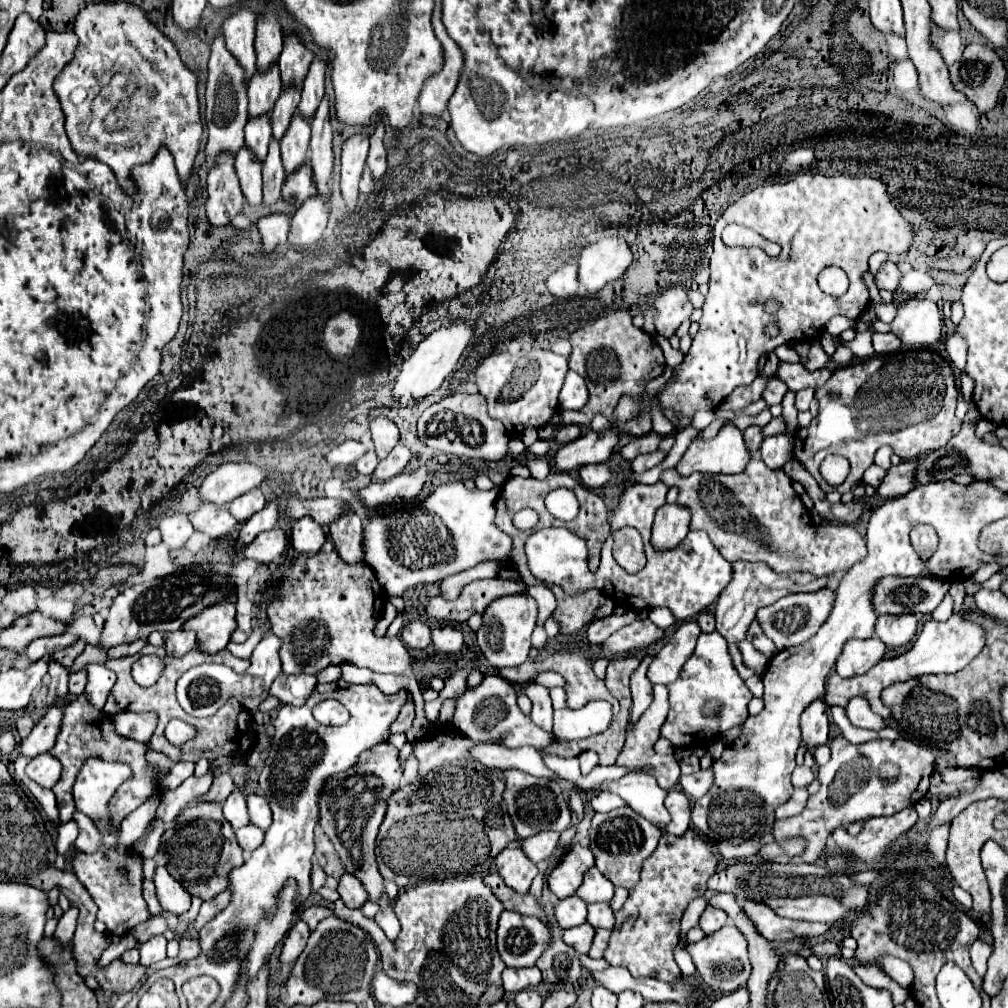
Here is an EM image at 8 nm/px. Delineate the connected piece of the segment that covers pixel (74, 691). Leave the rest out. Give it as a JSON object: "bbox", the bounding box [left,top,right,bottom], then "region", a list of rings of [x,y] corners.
{"bbox":[69,670,87,696],"region":[[[79,670],[79,672],[71,672],[69,674],[69,694],[71,696],[81,696],[85,690],[85,682],[87,682],[87,670]]]}

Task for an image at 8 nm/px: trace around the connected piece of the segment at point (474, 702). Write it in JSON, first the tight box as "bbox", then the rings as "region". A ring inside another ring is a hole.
{"bbox":[453,674,553,752],"region":[[[489,674],[483,678],[483,682],[465,692],[457,700],[457,710],[453,716],[453,724],[457,730],[461,730],[471,740],[491,740],[491,738],[503,738],[503,744],[507,748],[519,748],[523,744],[529,744],[537,748],[539,752],[553,742],[553,734],[541,730],[537,724],[533,724],[517,706],[517,694],[511,682],[503,680],[497,674]]]}

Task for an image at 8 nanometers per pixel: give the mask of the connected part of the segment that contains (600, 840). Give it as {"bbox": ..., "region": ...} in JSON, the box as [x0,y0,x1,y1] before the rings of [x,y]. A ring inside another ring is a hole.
{"bbox":[591,806,661,890],"region":[[[627,806],[617,808],[607,814],[595,814],[591,824],[591,852],[595,854],[595,866],[615,884],[631,890],[639,882],[641,864],[647,860],[647,856],[657,848],[657,842],[661,838],[661,830],[649,820],[645,820],[641,814],[635,814]]]}

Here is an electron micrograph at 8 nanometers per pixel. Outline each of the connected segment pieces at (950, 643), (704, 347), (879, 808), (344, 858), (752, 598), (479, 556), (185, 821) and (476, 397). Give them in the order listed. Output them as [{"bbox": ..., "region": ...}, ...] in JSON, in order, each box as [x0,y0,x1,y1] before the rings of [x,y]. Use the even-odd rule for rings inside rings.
[{"bbox":[825,614,985,718],"region":[[[953,614],[947,622],[937,622],[937,620],[927,620],[923,624],[923,630],[919,638],[915,640],[913,648],[897,658],[881,660],[875,664],[869,672],[853,678],[841,678],[833,674],[829,678],[829,690],[825,694],[825,702],[829,706],[847,706],[847,702],[853,696],[865,696],[867,702],[871,704],[871,710],[883,718],[889,718],[889,708],[881,702],[881,690],[891,686],[893,682],[905,682],[911,678],[917,678],[921,674],[949,674],[949,672],[959,672],[965,668],[985,646],[985,634],[983,628],[977,626],[975,622],[969,622],[963,618],[963,614]]]},{"bbox":[659,174,913,428],"region":[[[799,174],[791,182],[761,186],[741,196],[725,210],[713,228],[711,282],[703,304],[703,318],[685,362],[675,370],[675,378],[659,392],[663,410],[671,408],[677,424],[685,428],[691,424],[695,410],[717,408],[737,386],[751,384],[759,374],[757,364],[763,352],[771,352],[785,342],[817,340],[825,322],[837,314],[857,320],[869,304],[869,288],[863,282],[869,256],[881,248],[887,248],[887,254],[901,254],[911,240],[913,224],[909,224],[891,202],[887,184],[875,178]],[[729,222],[743,224],[767,240],[777,242],[783,248],[781,254],[771,258],[755,246],[725,246],[721,242],[721,230]],[[825,266],[841,266],[849,276],[849,290],[843,296],[827,296],[817,286],[817,274]],[[767,298],[781,302],[779,314],[773,316],[763,310]],[[793,320],[803,326],[801,332],[793,328]],[[771,322],[779,324],[779,334],[773,338],[765,334],[765,326]],[[742,337],[745,344],[741,343]]]},{"bbox":[757,736,935,864],"region":[[[835,736],[833,740],[829,740],[829,746],[831,746],[831,760],[825,766],[821,766],[817,772],[821,790],[817,794],[809,796],[807,806],[801,814],[797,814],[793,818],[785,818],[785,820],[775,820],[775,824],[773,824],[775,842],[765,844],[759,850],[757,856],[761,858],[761,862],[813,864],[825,856],[827,838],[831,836],[831,832],[835,828],[847,826],[851,822],[865,822],[867,818],[873,818],[873,816],[893,816],[893,814],[901,812],[903,808],[915,806],[915,802],[927,794],[927,790],[921,786],[921,780],[929,778],[935,770],[935,752],[929,746],[921,746],[921,744],[915,744],[905,738],[851,744],[843,736]],[[885,760],[891,760],[901,768],[901,776],[893,786],[883,786],[883,782],[879,780],[879,764]],[[791,836],[803,836],[807,840],[807,850],[803,856],[789,858],[779,850],[779,842],[783,842]]]},{"bbox":[319,742,403,902],"region":[[[389,742],[379,744],[377,748],[361,754],[357,766],[331,778],[325,784],[319,798],[319,808],[321,808],[319,826],[335,844],[335,850],[345,870],[361,880],[361,884],[369,892],[371,902],[379,902],[379,898],[385,892],[385,886],[383,886],[385,880],[375,860],[375,838],[377,838],[381,820],[385,818],[385,806],[389,802],[389,796],[399,788],[399,780],[403,774],[397,762],[397,754],[399,750]]]},{"bbox":[717,562,829,678],"region":[[[735,562],[733,564],[733,580],[731,584],[721,592],[719,600],[717,600],[717,632],[723,634],[729,642],[729,654],[733,658],[733,664],[739,672],[741,678],[751,678],[755,672],[751,668],[747,668],[743,664],[743,656],[737,648],[735,642],[739,642],[746,638],[746,633],[751,622],[755,618],[755,612],[761,606],[769,606],[775,600],[789,596],[789,594],[797,594],[797,592],[817,592],[821,588],[825,588],[829,582],[829,576],[813,576],[809,572],[793,572],[793,576],[781,576],[777,572],[773,572],[767,564],[753,564],[753,562]]]},{"bbox":[365,482,511,596],"region":[[[451,482],[437,486],[435,492],[417,506],[395,508],[387,514],[371,514],[365,526],[365,562],[375,570],[379,584],[389,592],[389,596],[401,596],[405,588],[417,584],[439,584],[443,578],[469,570],[481,562],[507,562],[511,558],[511,536],[495,526],[495,500],[499,488],[489,492],[473,488],[467,490],[463,482]]]},{"bbox":[163,802,243,900],"region":[[[193,802],[189,804],[175,822],[163,834],[163,852],[167,852],[167,870],[183,884],[191,896],[211,900],[229,886],[229,872],[243,864],[241,848],[235,840],[233,828],[221,814],[219,804]]]},{"bbox":[419,394,509,460],"region":[[[453,394],[427,408],[419,418],[419,438],[443,454],[475,458],[475,460],[501,460],[507,454],[509,436],[505,426],[487,414],[487,404],[481,394]]]}]

